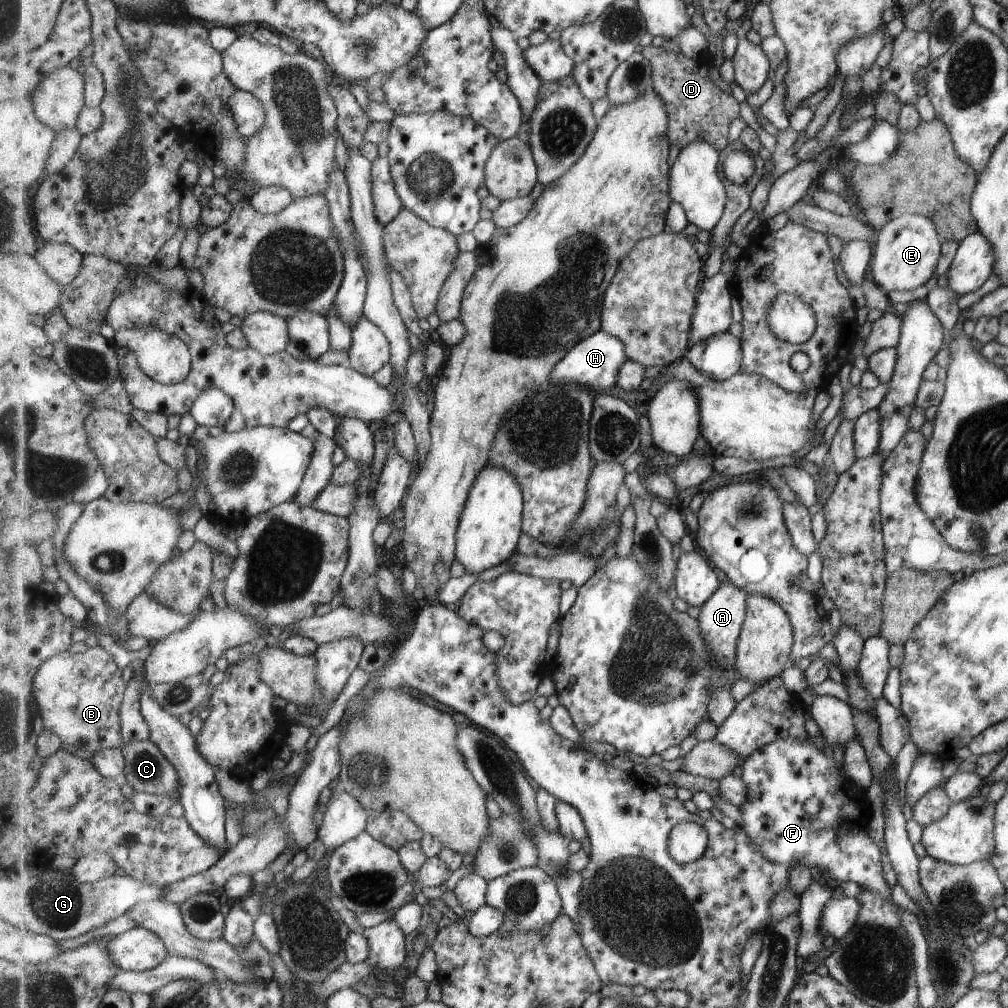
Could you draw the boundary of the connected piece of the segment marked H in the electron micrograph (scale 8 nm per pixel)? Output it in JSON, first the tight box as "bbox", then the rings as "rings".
{"bbox":[550,330,629,392],"rings":[[[599,330],[576,344],[569,354],[552,370],[550,380],[566,385],[578,384],[593,392],[607,391],[617,382],[620,368],[629,360],[625,343],[607,331]]]}

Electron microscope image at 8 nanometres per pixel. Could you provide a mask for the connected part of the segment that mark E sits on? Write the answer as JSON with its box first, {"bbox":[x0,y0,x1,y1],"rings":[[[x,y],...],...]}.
{"bbox":[869,215,939,294],"rings":[[[899,215],[877,231],[869,263],[871,280],[887,294],[891,290],[911,290],[929,280],[939,258],[939,240],[930,219],[921,215]]]}

